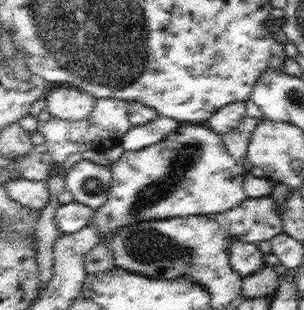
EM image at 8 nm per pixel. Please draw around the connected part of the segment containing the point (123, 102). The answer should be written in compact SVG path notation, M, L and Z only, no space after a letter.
M95 98L93 110L94 113L91 113L84 123L53 118L41 125L41 132L46 139L45 145L49 147L57 165L69 161L73 153L85 153L85 150L105 152L113 147L124 146L126 137L134 127L131 118L131 102L126 99Z

